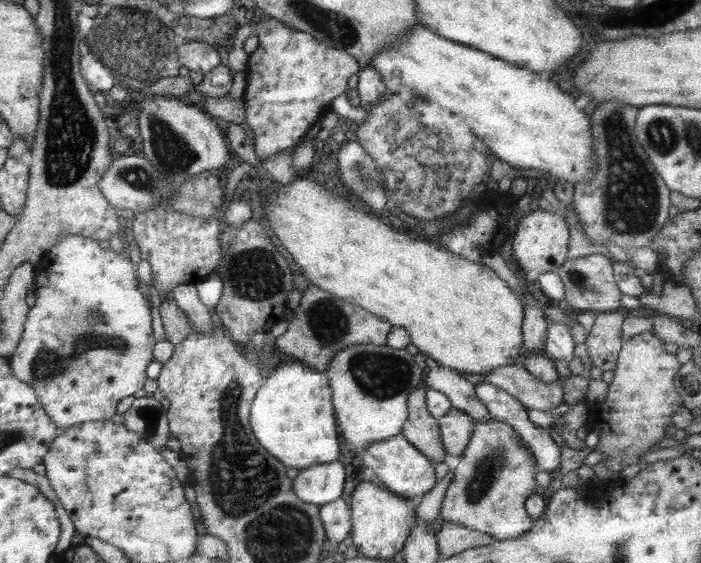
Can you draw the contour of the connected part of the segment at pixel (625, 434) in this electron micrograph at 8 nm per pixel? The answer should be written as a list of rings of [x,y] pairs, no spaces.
[[[644,331],[623,341],[616,363],[614,380],[610,382],[606,398],[589,405],[587,431],[598,430],[598,444],[590,448],[602,452],[599,462],[610,472],[620,472],[630,464],[640,463],[640,456],[675,430],[672,414],[685,404],[675,386],[675,378],[682,368],[677,355],[665,350],[665,344],[652,331]]]

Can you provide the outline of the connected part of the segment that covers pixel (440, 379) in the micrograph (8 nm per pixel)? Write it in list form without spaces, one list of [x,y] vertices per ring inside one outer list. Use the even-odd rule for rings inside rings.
[[[438,365],[428,368],[424,380],[430,389],[439,390],[451,399],[451,405],[465,412],[473,422],[480,424],[491,418],[489,408],[478,398],[475,385],[452,368]]]

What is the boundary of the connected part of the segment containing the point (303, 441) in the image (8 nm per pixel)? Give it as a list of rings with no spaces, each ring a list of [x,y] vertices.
[[[287,359],[273,369],[272,375],[259,389],[260,398],[256,396],[256,406],[252,406],[252,426],[256,426],[256,438],[260,438],[264,448],[280,458],[284,466],[301,471],[338,460],[340,442],[330,387],[330,381],[320,371],[288,363]]]

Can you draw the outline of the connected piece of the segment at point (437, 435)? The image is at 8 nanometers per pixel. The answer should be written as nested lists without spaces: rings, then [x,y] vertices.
[[[417,388],[409,394],[407,401],[410,416],[404,424],[401,433],[405,439],[413,444],[426,458],[434,464],[444,461],[447,450],[443,445],[443,437],[438,421],[427,409],[427,399],[424,388]]]

